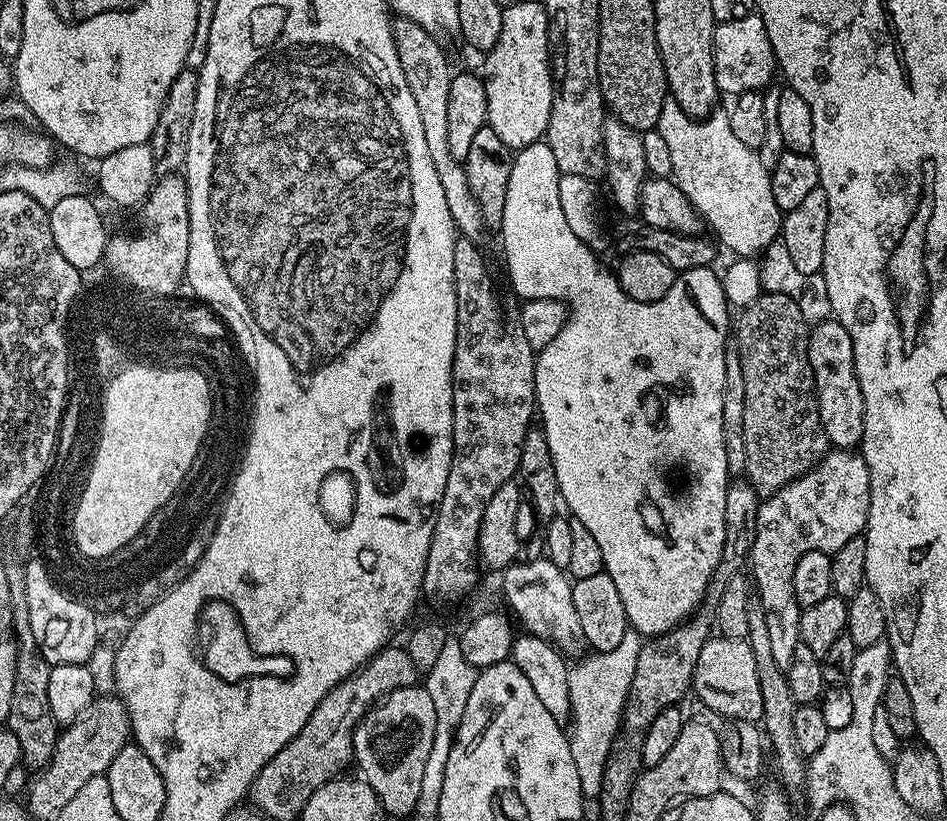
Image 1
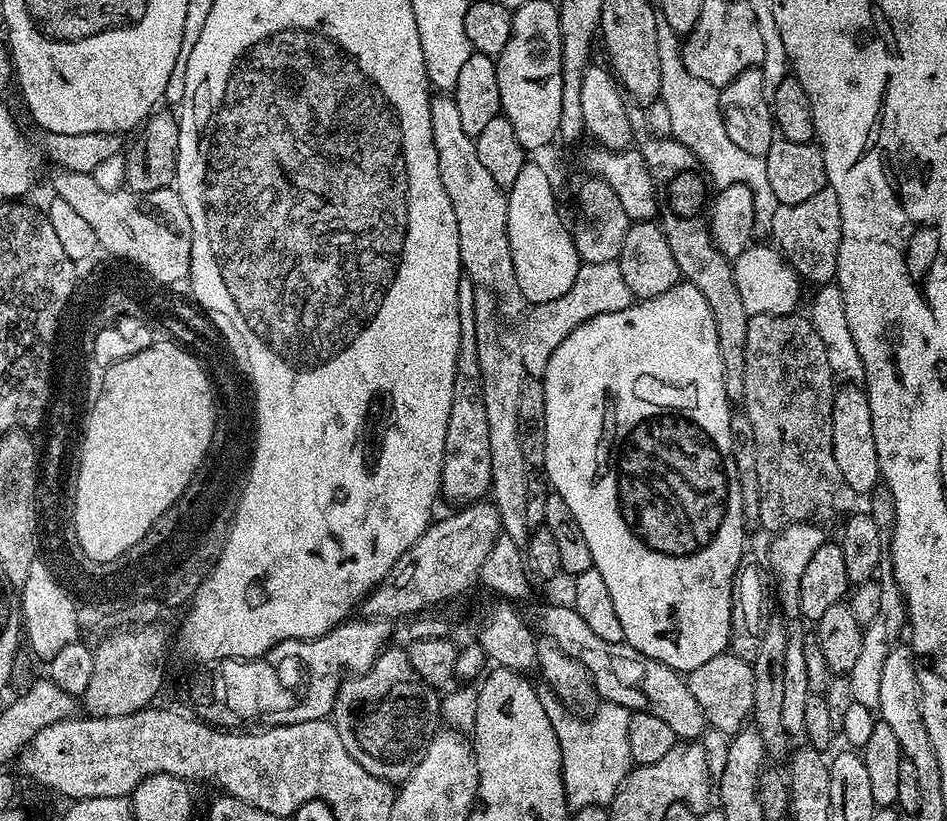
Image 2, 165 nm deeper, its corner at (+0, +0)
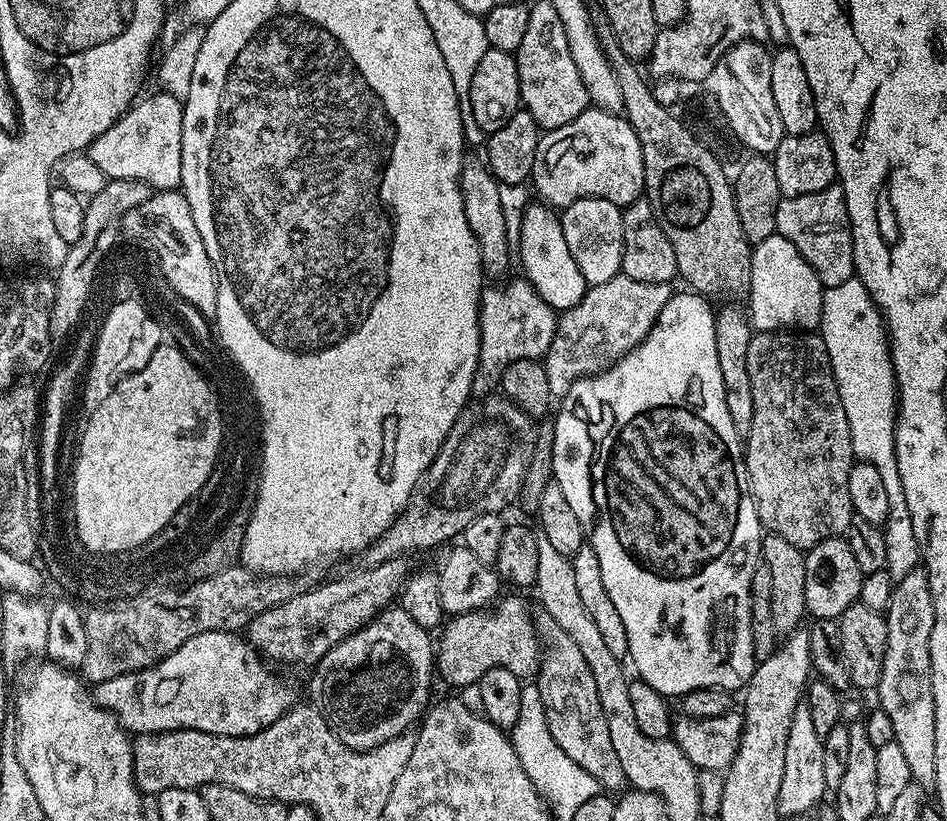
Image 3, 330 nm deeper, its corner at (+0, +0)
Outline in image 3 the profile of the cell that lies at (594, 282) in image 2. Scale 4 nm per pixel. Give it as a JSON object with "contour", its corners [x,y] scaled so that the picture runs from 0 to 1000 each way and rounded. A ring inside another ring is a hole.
{"contour":[[[658,334],[644,339],[644,343],[624,347],[615,368],[590,386],[583,425],[573,440],[584,480],[599,479],[607,463],[639,453],[662,429],[668,429],[686,407],[710,359],[710,346],[669,343],[669,339]]]}

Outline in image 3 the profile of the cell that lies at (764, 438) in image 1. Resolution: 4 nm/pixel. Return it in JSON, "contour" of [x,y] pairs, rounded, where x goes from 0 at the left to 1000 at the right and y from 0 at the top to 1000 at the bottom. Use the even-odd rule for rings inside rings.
{"contour":[[[829,402],[827,404],[798,404],[792,417],[792,428],[788,431],[788,446],[792,451],[792,470],[796,475],[796,509],[792,514],[792,524],[788,529],[786,562],[790,574],[790,591],[794,594],[794,605],[798,608],[798,620],[804,639],[814,652],[830,655],[830,660],[838,660],[838,665],[850,670],[859,667],[878,653],[890,654],[900,638],[902,627],[898,611],[898,572],[902,564],[900,535],[898,533],[898,514],[893,514],[893,499],[889,499],[889,485],[885,480],[883,462],[876,446],[876,431],[872,431],[872,417],[864,408],[855,404]]]}

